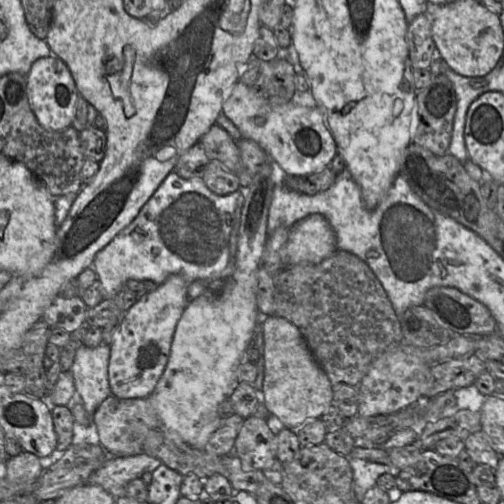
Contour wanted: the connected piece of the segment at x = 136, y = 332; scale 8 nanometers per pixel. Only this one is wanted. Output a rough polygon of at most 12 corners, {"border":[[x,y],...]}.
{"border":[[171,275],[122,315],[114,396],[153,393],[189,303]]}

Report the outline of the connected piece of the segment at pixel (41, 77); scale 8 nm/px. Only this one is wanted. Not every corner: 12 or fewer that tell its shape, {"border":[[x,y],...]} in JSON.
{"border":[[38,58],[27,75],[44,128],[71,126],[79,92],[64,61]]}

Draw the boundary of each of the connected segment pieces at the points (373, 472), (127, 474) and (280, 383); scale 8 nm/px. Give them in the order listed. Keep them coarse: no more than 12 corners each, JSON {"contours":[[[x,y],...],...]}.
{"contours":[[[349,458],[353,490],[359,500],[384,473],[397,476],[391,464]],[[146,453],[109,456],[87,483],[115,499],[161,461]],[[263,316],[265,405],[321,419],[333,385],[300,330]]]}

